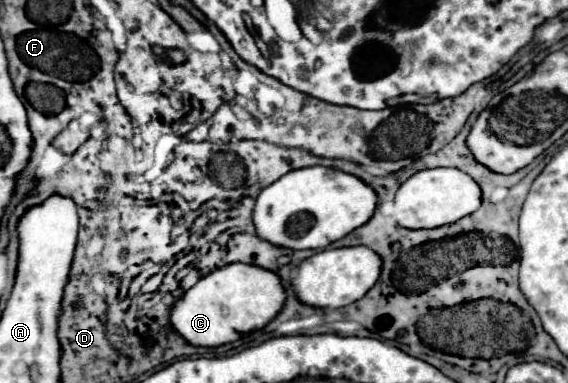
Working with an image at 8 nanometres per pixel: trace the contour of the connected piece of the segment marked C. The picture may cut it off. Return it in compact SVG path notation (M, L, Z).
M227 264L199 278L169 310L169 326L191 346L223 346L241 334L261 330L283 308L285 290L277 274L249 264Z

